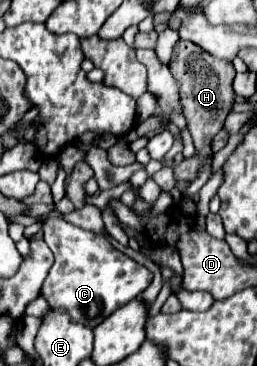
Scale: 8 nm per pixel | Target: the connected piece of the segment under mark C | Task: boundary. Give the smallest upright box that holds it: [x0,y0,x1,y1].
[42,217,152,327]

